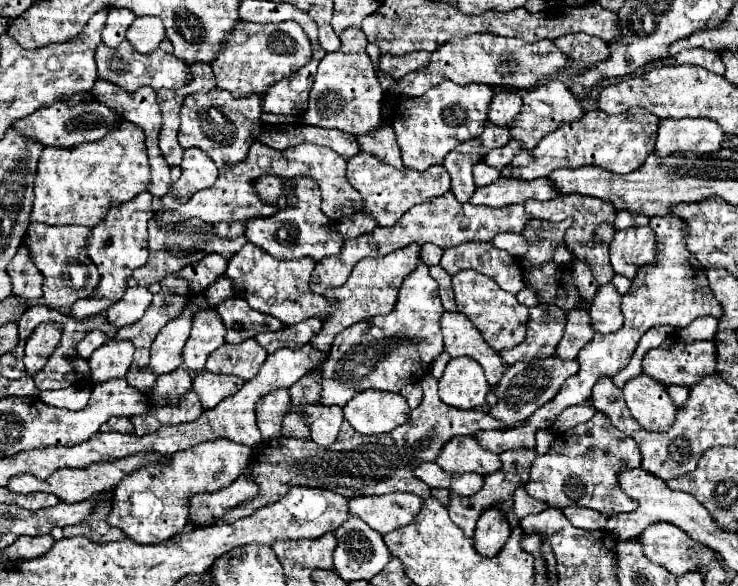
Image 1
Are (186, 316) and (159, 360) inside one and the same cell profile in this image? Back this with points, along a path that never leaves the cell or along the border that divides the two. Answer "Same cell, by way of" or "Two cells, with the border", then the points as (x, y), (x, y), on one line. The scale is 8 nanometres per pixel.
Same cell, by way of (177, 339)

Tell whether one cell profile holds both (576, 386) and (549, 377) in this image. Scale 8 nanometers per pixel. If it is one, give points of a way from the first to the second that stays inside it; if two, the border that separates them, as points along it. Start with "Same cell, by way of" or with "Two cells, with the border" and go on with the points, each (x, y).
Two cells, with the border (553, 399), (561, 391), (562, 384), (570, 376), (576, 374), (579, 367)

